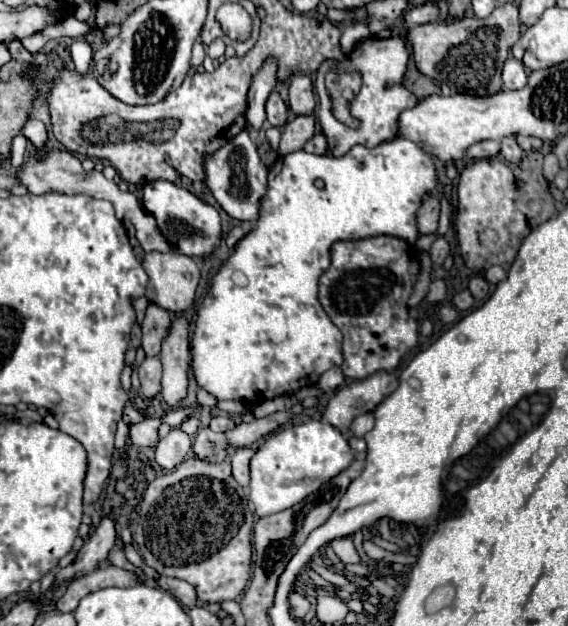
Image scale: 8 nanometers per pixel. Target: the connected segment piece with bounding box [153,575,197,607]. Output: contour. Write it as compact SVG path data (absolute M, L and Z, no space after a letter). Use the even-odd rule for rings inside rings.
M159 575L157 579L153 579L153 585L169 591L173 597L177 597L185 607L195 607L197 605L197 597L195 597L195 589L181 581L181 579L175 579L175 577L165 577L165 575Z

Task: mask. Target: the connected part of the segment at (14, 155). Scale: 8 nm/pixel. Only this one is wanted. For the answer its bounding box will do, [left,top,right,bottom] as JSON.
[11,135,27,169]

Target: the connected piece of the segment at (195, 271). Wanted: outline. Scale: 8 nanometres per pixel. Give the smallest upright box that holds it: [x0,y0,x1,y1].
[143,253,199,313]

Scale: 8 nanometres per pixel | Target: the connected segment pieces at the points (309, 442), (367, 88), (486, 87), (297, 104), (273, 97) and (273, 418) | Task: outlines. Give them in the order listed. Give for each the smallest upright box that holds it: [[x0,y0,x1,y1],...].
[[249,421,353,517],[315,35,417,157],[407,3,521,95],[289,71,315,115],[267,91,289,127],[227,413,291,447]]

